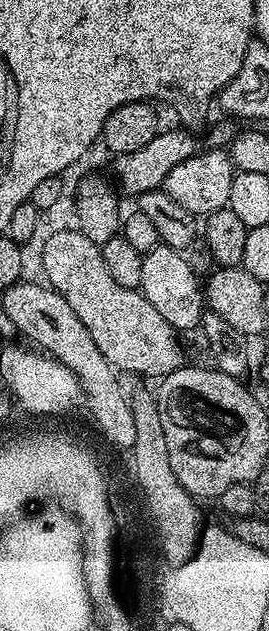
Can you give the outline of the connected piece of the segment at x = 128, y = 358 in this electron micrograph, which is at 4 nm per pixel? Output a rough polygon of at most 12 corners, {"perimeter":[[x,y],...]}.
{"perimeter":[[77,227],[42,243],[49,288],[103,359],[160,379],[186,364],[178,330],[119,287]]}

